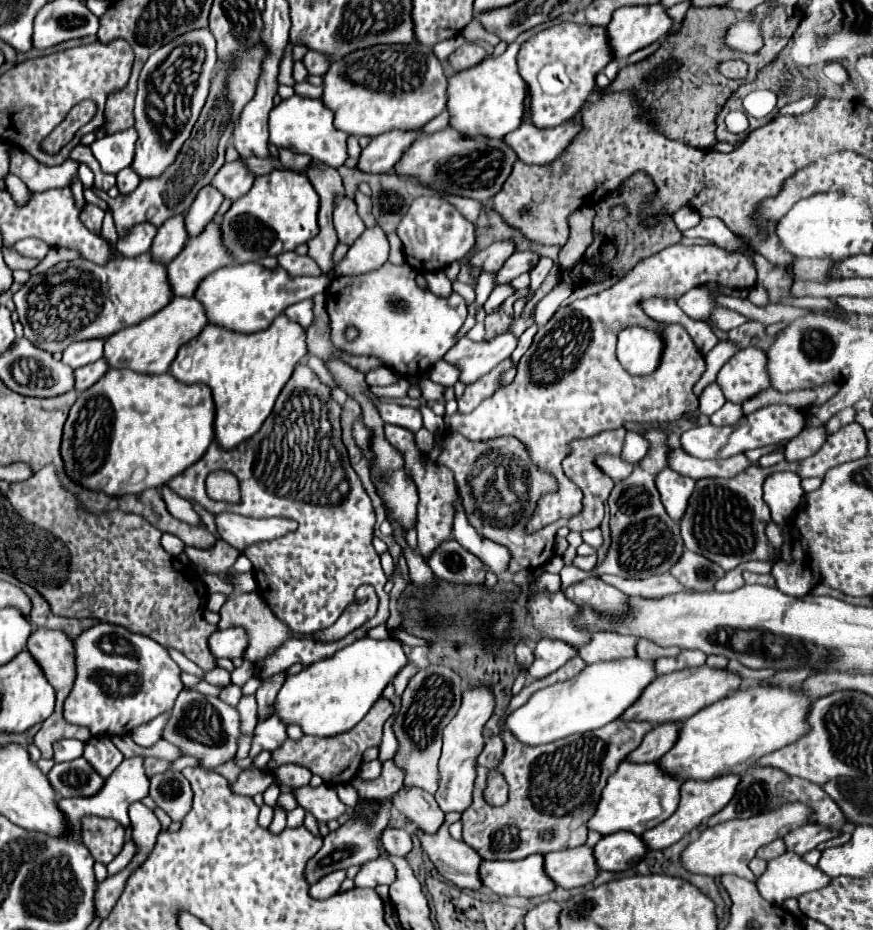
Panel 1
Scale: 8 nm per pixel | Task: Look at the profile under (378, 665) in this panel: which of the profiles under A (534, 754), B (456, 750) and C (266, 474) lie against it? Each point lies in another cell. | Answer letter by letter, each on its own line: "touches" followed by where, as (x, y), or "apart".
A: apart
B: apart
C: touches (334, 652)

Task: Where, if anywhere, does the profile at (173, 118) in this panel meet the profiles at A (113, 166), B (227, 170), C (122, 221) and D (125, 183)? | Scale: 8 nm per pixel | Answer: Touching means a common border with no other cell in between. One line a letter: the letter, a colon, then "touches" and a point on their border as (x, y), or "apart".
A: touches (135, 144)
B: apart
C: touches (191, 129)
D: touches (135, 172)

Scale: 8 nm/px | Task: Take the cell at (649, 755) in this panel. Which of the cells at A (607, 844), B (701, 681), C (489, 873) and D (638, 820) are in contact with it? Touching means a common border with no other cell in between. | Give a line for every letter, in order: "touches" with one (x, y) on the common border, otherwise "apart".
A: apart
B: touches (667, 722)
C: apart
D: touches (641, 762)

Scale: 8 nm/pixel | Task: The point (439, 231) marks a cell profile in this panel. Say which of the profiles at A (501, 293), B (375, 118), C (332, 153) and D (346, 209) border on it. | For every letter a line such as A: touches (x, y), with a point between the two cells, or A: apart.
A: apart
B: apart
C: apart
D: apart

